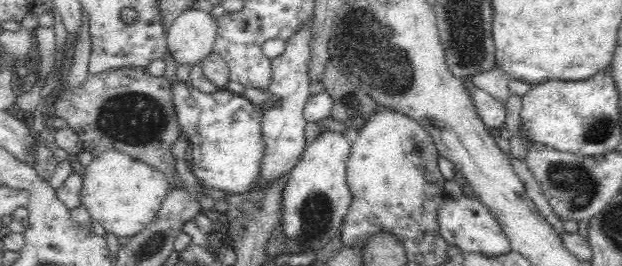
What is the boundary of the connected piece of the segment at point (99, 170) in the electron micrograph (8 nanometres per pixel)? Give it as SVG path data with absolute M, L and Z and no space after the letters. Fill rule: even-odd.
M105 151L93 158L82 176L81 203L106 231L119 236L134 237L161 209L169 183L158 169L135 157L117 151Z

